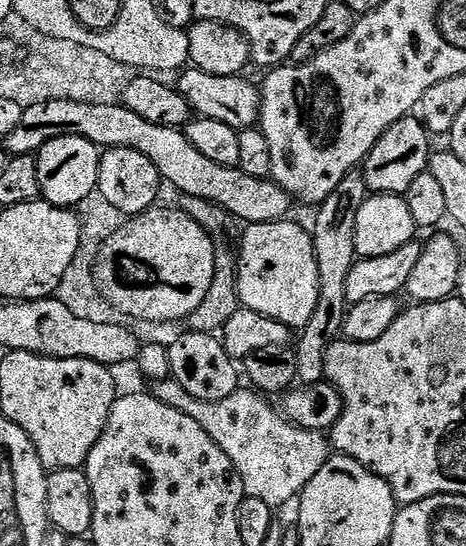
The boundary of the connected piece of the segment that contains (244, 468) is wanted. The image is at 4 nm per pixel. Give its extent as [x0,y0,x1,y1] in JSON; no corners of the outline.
[149,377,331,509]

